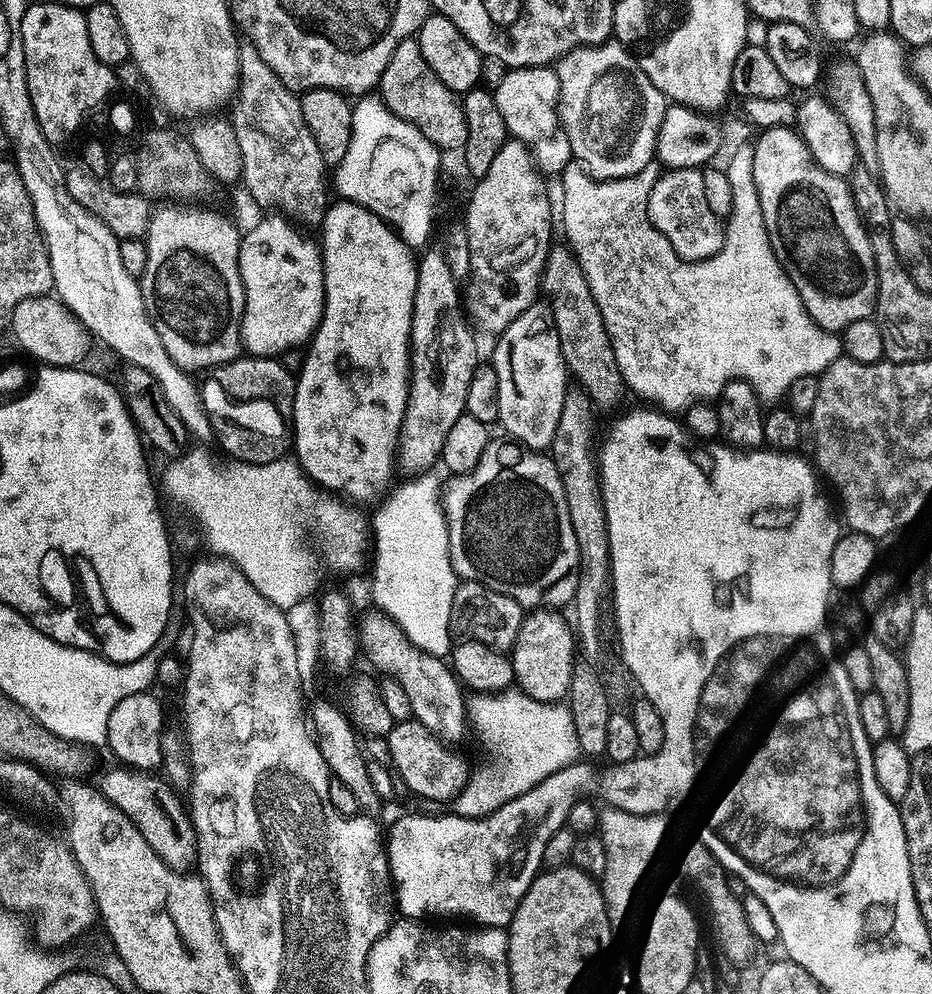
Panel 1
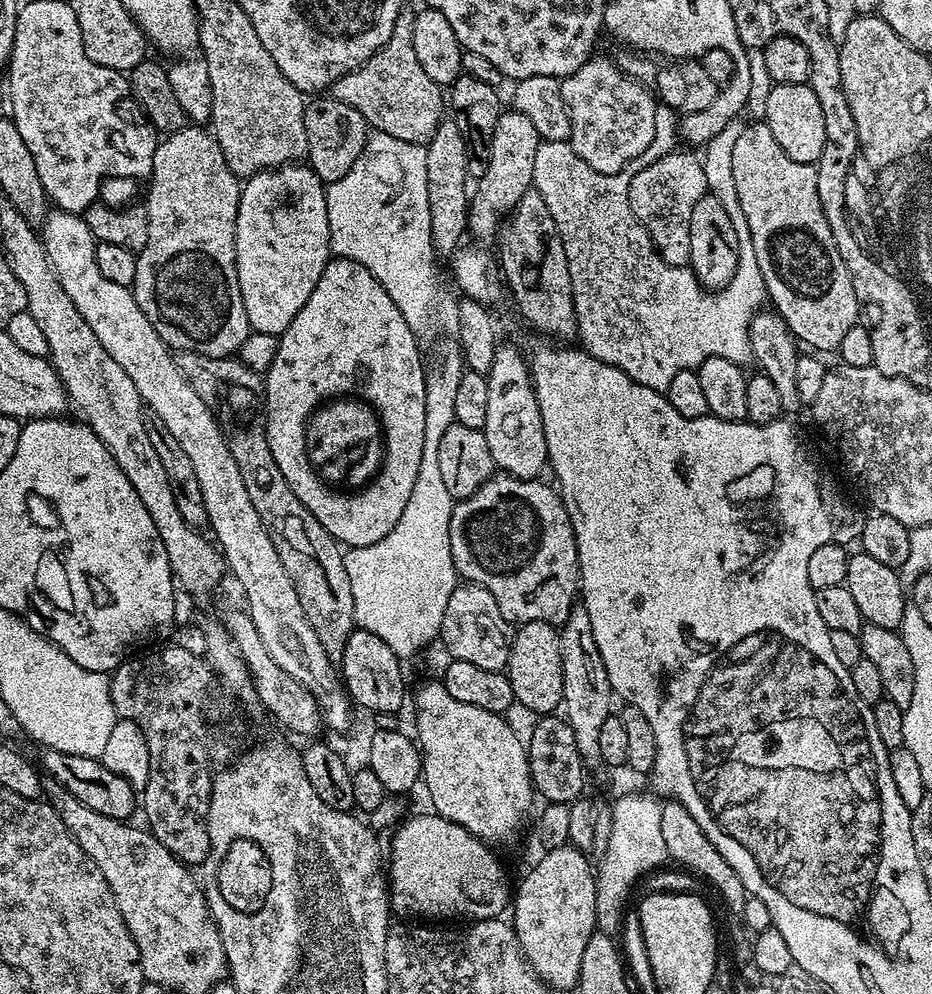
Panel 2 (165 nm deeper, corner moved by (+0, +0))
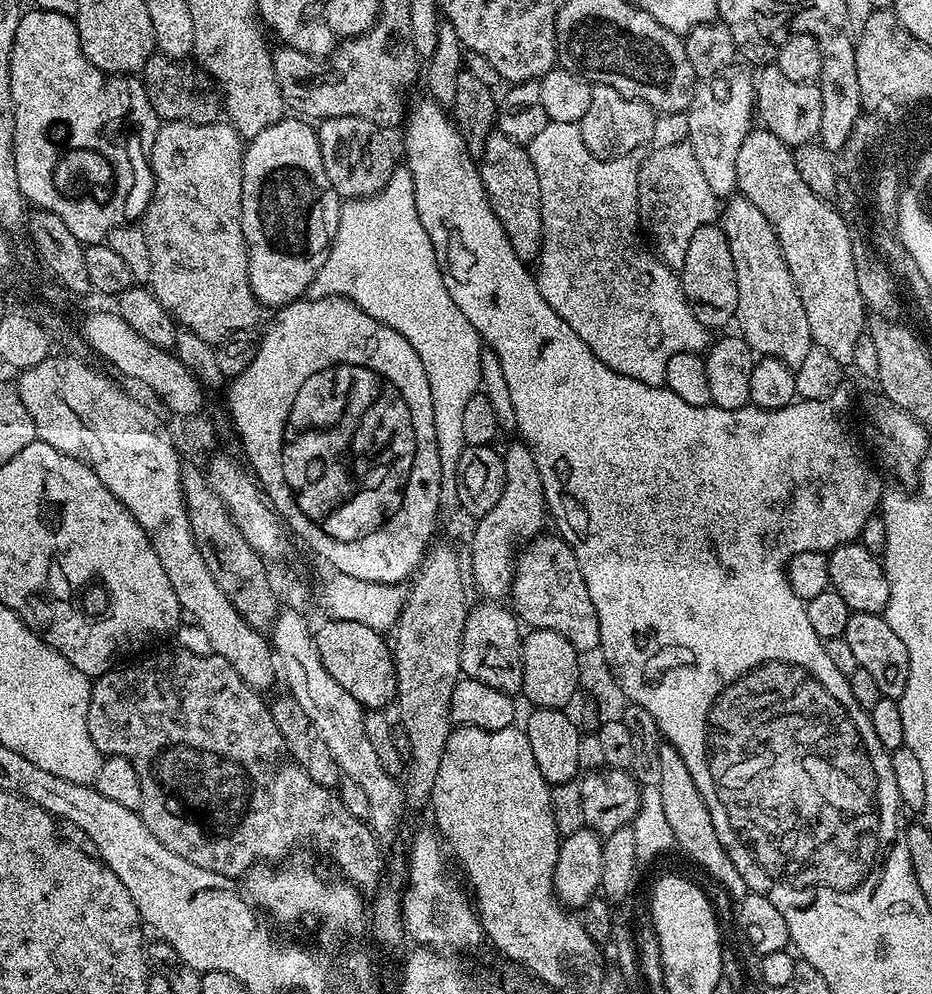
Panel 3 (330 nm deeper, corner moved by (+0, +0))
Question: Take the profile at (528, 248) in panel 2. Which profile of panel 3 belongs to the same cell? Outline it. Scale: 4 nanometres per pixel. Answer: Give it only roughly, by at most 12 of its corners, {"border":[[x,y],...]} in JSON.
{"border":[[494,130],[478,167],[514,254],[540,255],[538,170]]}

